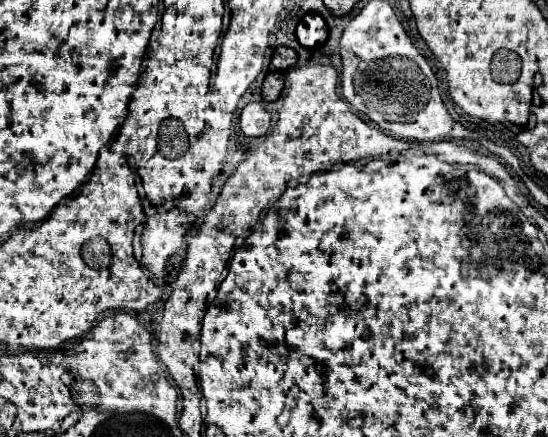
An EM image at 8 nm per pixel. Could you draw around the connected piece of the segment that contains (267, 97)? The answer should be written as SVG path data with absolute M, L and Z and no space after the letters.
M269 72L267 78L263 80L261 96L265 102L275 102L281 96L283 90L283 74L281 72Z

